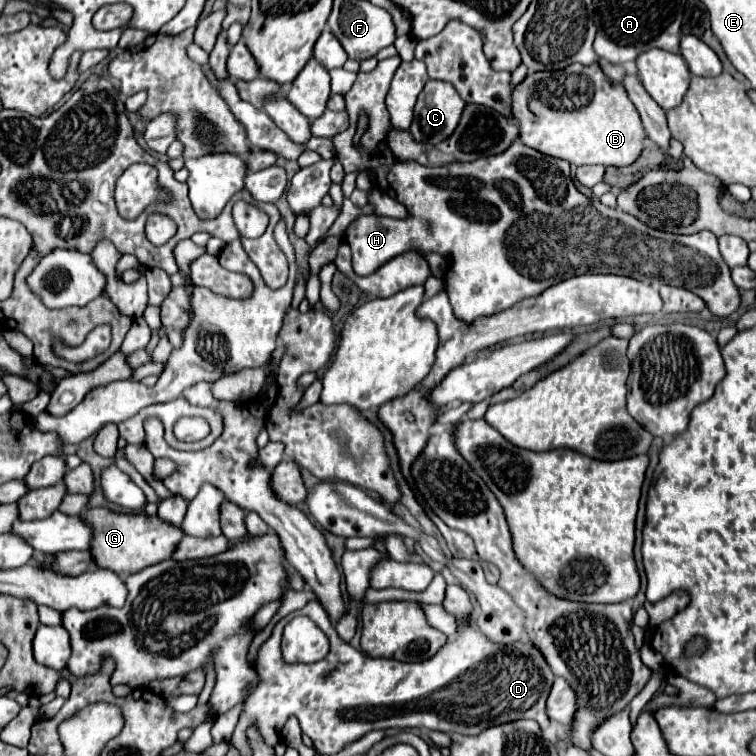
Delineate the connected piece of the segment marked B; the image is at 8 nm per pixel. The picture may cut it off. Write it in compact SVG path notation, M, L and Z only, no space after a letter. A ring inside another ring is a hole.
M571 64L561 70L529 72L521 84L511 90L511 114L519 124L519 140L547 156L567 160L573 166L601 164L601 166L629 166L643 150L645 130L637 108L629 100L623 84L609 82L599 64L583 66Z

